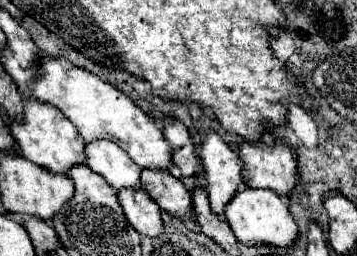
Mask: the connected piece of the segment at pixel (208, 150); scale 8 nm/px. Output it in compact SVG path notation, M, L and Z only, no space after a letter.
M213 130L205 132L201 144L201 162L205 166L205 178L209 182L207 194L211 200L211 210L225 218L225 206L231 198L245 188L243 184L243 162L231 146L227 146Z

